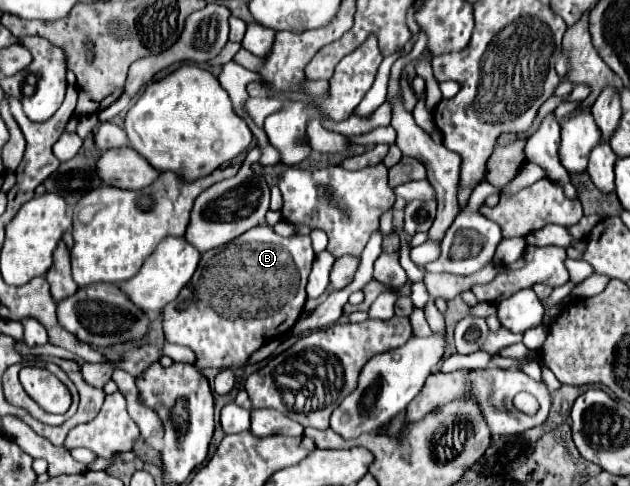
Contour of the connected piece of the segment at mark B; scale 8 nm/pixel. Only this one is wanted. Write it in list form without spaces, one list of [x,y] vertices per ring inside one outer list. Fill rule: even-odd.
[[[253,227],[231,243],[203,253],[199,261],[199,277],[183,287],[179,297],[163,307],[163,331],[169,343],[185,345],[195,353],[195,365],[205,367],[245,367],[249,357],[267,341],[279,337],[285,321],[287,331],[297,323],[305,305],[305,285],[315,259],[309,235],[279,237],[271,227]]]

